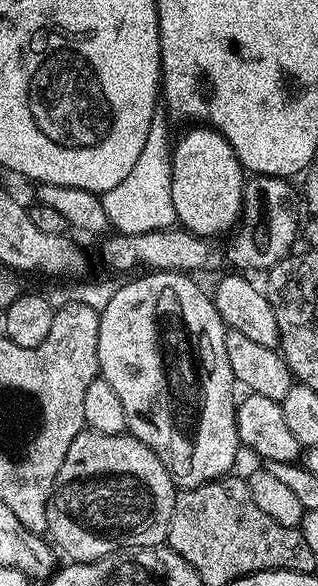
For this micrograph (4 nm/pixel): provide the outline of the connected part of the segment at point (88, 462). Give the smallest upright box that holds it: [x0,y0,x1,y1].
[47,430,178,564]

